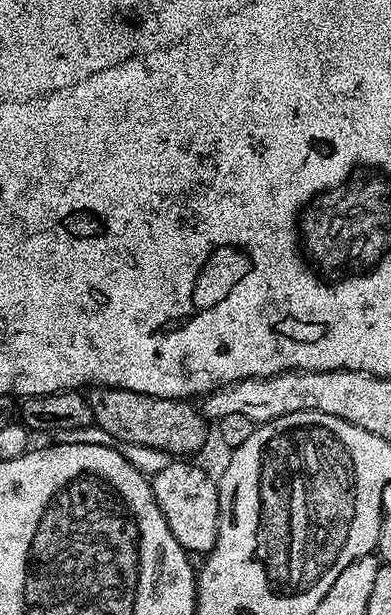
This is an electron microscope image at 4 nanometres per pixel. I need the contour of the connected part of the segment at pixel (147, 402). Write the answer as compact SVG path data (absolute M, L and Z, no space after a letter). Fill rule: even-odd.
M95 387L86 394L93 411L93 423L109 431L121 443L138 443L140 447L157 447L168 455L191 455L207 441L208 418L190 400L178 397L150 397L128 389Z

